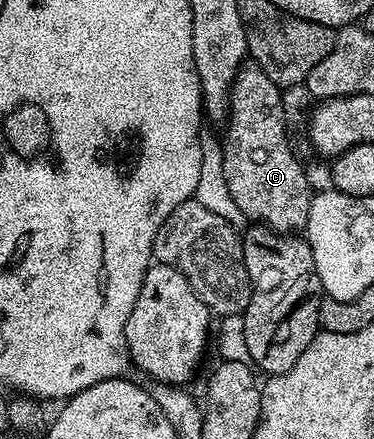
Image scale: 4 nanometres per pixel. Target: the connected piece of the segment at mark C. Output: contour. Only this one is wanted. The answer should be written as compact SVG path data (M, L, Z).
M244 64L239 67L227 105L227 131L221 134L225 180L229 180L229 190L244 219L276 232L295 232L298 226L300 229L307 225L313 189L291 147L291 138L287 135L287 110L279 94L282 94L281 87L269 80L262 66Z

